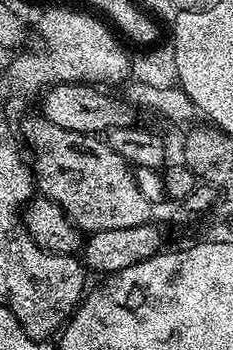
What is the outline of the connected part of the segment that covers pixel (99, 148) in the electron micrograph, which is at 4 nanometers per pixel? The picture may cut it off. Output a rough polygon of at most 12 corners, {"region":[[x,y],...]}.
{"region":[[37,113],[19,135],[36,190],[78,231],[150,222],[104,138]]}

